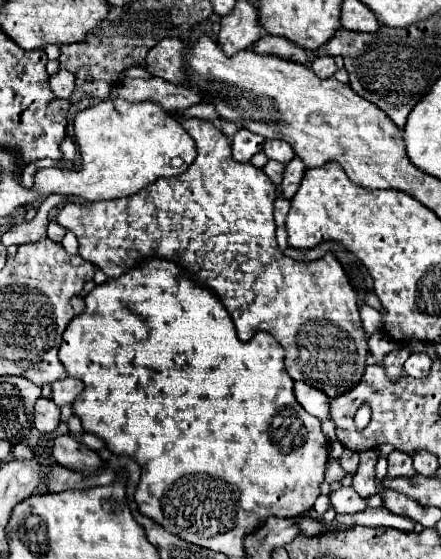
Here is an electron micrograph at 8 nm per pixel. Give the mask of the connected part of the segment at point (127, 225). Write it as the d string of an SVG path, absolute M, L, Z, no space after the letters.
M183 119L181 121L183 129L193 137L195 145L197 145L197 157L195 161L189 165L189 169L185 173L181 173L179 177L163 177L163 179L157 179L153 181L151 185L147 185L143 191L135 193L135 195L129 195L129 197L121 197L121 199L111 199L111 201L95 201L95 203L67 203L59 215L57 215L57 221L73 231L77 235L77 241L79 241L79 255L87 261L91 261L95 267L99 267L107 277L119 277L123 275L127 269L131 269L137 261L141 259L149 259L149 257L167 257L171 261L177 261L181 263L191 275L195 275L195 279L211 289L217 291L221 303L225 305L225 309L229 311L233 323L235 323L235 329L237 329L237 335L241 341L249 341L251 335L257 331L257 329L263 329L267 333L271 333L277 343L285 349L285 369L287 373L295 379L295 381L305 381L309 383L311 387L317 387L321 391L325 391L329 397L337 397L341 391L347 391L351 387L355 387L359 383L359 379L363 377L363 371L365 371L365 359L367 359L367 335L365 331L361 329L361 319L359 319L359 309L357 309L357 297L355 297L355 291L353 287L349 285L349 279L343 271L343 267L339 265L339 261L331 255L331 253L325 253L325 257L321 257L319 261L309 261L309 263L303 263L303 261L295 261L287 255L281 253L281 249L277 247L277 239L275 239L275 223L273 223L273 203L277 199L277 187L271 183L271 179L265 175L263 169L257 169L253 167L251 163L239 163L231 157L231 145L229 145L229 139L227 135L223 135L223 131L219 131L211 121L205 121L205 119Z

